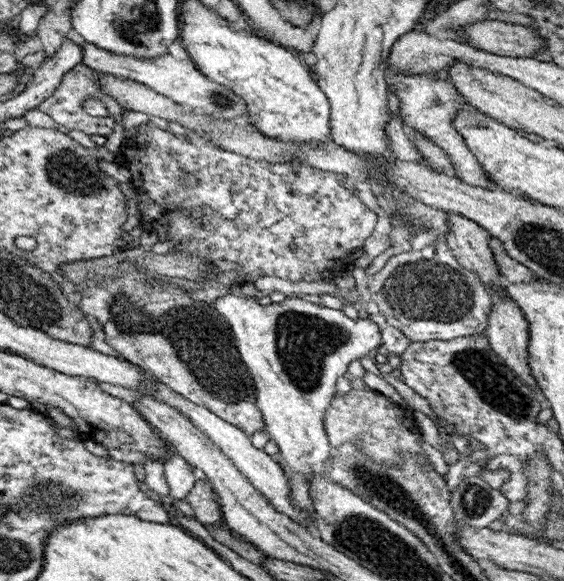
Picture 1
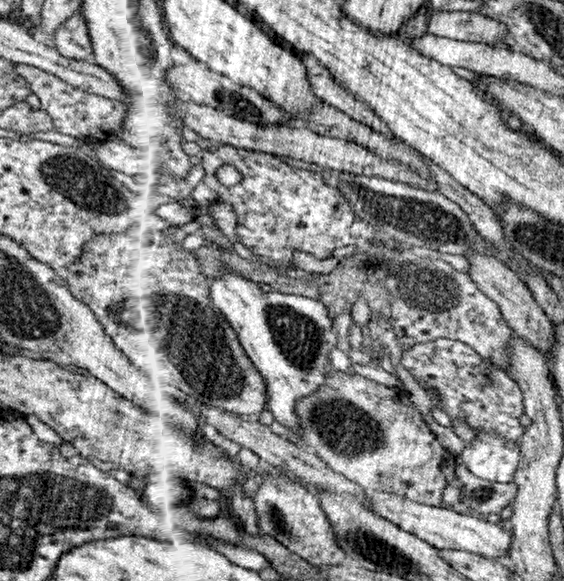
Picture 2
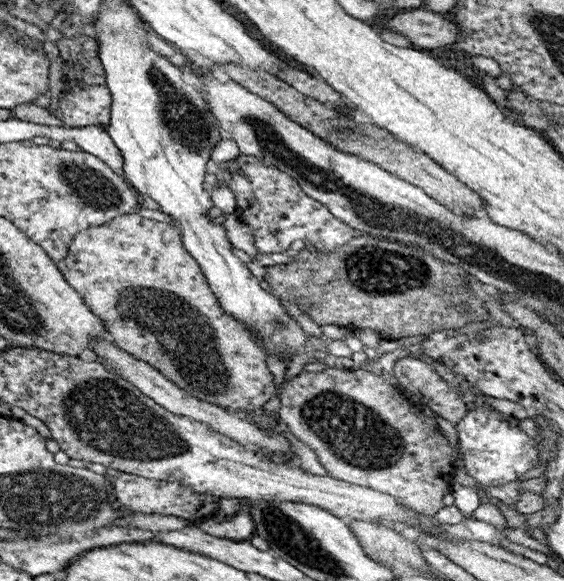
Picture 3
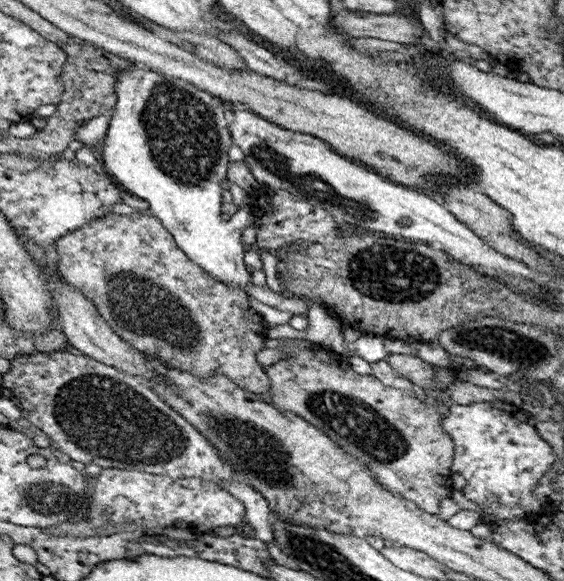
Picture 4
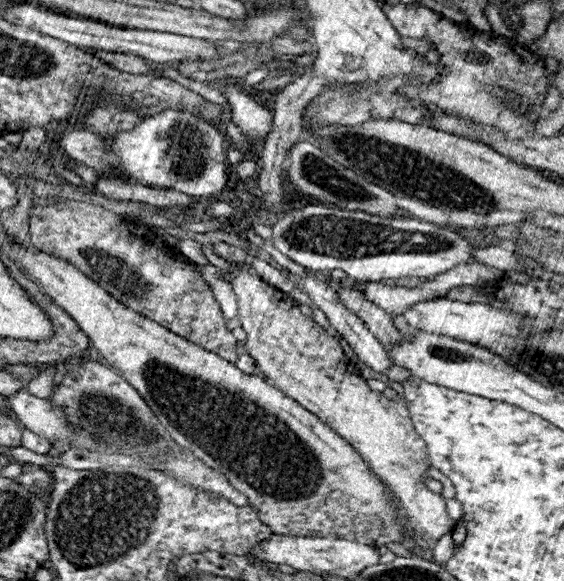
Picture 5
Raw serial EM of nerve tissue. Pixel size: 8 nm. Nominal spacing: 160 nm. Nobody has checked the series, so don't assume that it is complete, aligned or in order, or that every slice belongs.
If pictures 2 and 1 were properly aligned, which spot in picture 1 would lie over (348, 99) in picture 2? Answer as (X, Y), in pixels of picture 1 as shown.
(349, 104)

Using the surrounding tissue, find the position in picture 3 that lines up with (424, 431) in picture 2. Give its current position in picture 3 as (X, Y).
(425, 436)

